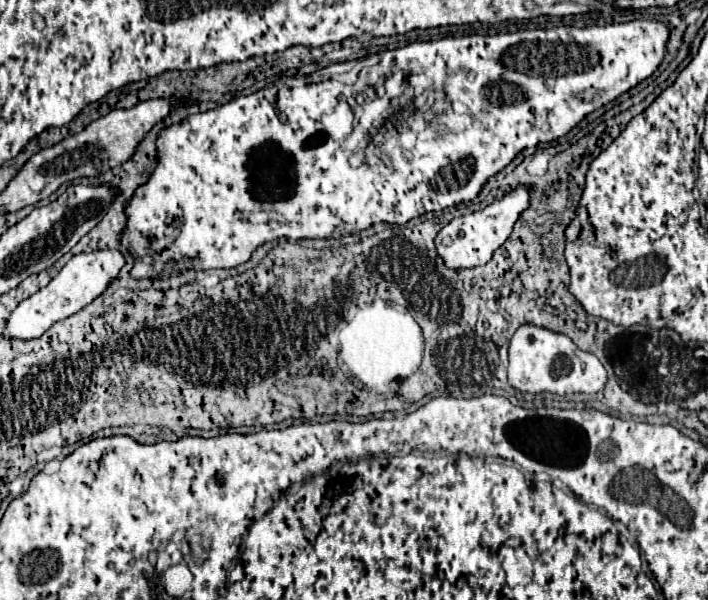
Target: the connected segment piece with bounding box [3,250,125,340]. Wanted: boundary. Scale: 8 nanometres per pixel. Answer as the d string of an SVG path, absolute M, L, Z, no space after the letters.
M97 250L97 252L73 256L45 288L19 302L19 306L7 318L3 336L15 340L35 340L43 336L55 322L77 314L83 306L93 302L93 298L101 296L105 288L117 278L123 264L125 258L121 256L119 250Z

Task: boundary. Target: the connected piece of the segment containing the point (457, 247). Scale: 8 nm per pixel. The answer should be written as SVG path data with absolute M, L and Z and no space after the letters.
M519 186L513 192L505 194L501 200L489 204L487 208L479 210L479 212L471 212L459 218L453 218L447 226L443 226L439 230L439 234L435 236L435 248L437 248L437 256L445 262L447 268L473 268L473 266L483 266L491 260L493 252L503 246L503 242L509 238L515 220L519 218L519 214L529 208L529 192L527 188Z

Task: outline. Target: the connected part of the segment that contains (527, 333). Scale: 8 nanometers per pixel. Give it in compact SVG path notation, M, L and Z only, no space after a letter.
M519 326L509 346L509 384L519 392L539 394L597 394L607 384L607 370L595 354L579 350L571 338L539 326Z

